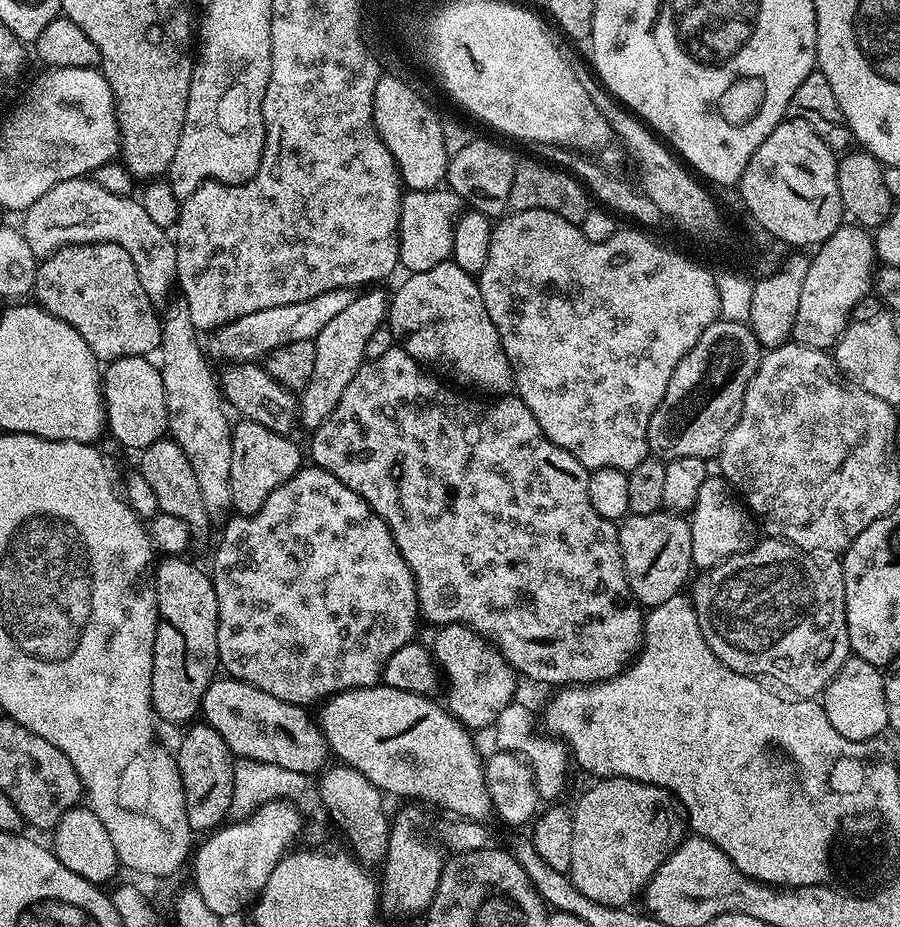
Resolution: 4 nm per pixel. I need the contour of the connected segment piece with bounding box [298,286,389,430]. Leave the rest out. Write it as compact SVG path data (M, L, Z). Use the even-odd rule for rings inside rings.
M376 286L353 295L350 306L341 310L317 334L311 356L314 358L314 374L310 374L310 382L298 396L298 420L304 423L308 430L314 430L338 406L338 398L342 398L342 390L350 386L350 378L358 374L364 364L366 342L370 342L370 334L385 323L388 314L389 297L384 296L383 287Z

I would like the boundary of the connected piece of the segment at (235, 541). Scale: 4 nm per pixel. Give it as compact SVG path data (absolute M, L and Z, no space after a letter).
M315 466L301 467L299 472L295 472L286 482L278 485L266 500L262 502L262 506L257 512L251 514L233 515L233 520L224 528L224 533L220 536L220 545L216 548L216 561L210 567L210 575L212 577L212 585L218 594L218 654L220 655L220 668L223 669L231 679L241 680L250 686L254 686L258 690L266 690L266 694L274 694L274 698L282 698L282 702L290 702L291 704L299 704L301 706L319 705L321 702L327 701L329 698L336 696L340 692L347 692L350 688L370 688L381 683L384 675L384 667L390 658L390 654L394 654L394 650L398 650L402 646L413 643L416 632L416 620L421 619L420 603L418 602L418 594L416 593L416 579L410 570L410 566L406 562L406 558L402 558L402 554L398 550L398 546L392 537L392 531L386 526L386 522L379 514L372 510L372 507L365 502L354 490L350 490L350 486L346 486L342 482L338 482L338 478L334 478L334 474L330 474L326 470Z

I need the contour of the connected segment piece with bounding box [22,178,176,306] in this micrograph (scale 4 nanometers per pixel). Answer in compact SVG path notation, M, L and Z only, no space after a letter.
M92 178L67 180L46 190L38 202L26 209L22 219L22 233L38 258L47 258L58 249L69 248L72 244L110 242L122 246L122 250L130 254L138 278L142 278L142 290L146 290L153 304L163 305L173 295L171 292L174 292L176 284L176 246L173 237L147 216L139 199L110 194L110 190Z

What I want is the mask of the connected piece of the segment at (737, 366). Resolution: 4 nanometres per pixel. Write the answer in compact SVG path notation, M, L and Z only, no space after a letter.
M726 319L715 320L708 329L694 342L694 346L678 362L674 374L670 378L670 386L666 386L666 394L654 410L654 414L648 423L648 450L657 460L669 461L674 458L702 458L706 460L709 456L719 453L724 445L726 434L734 430L734 426L740 421L746 386L750 378L760 365L762 349L756 340L756 335L747 324L730 322Z

